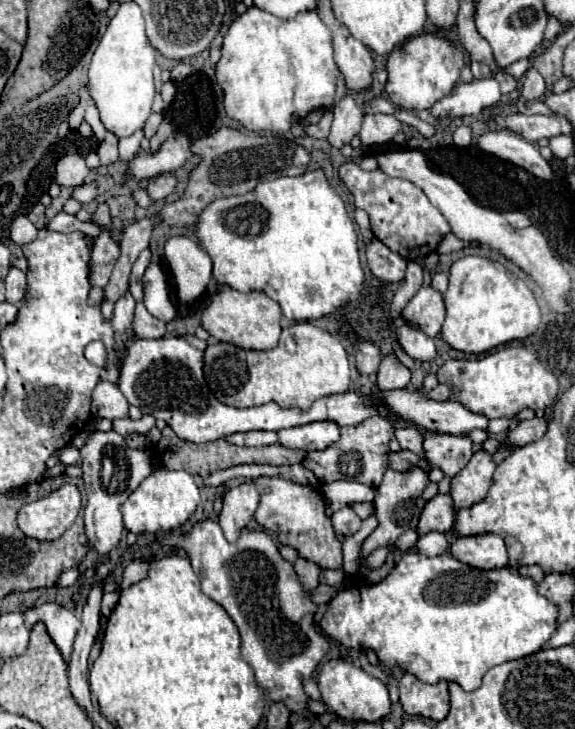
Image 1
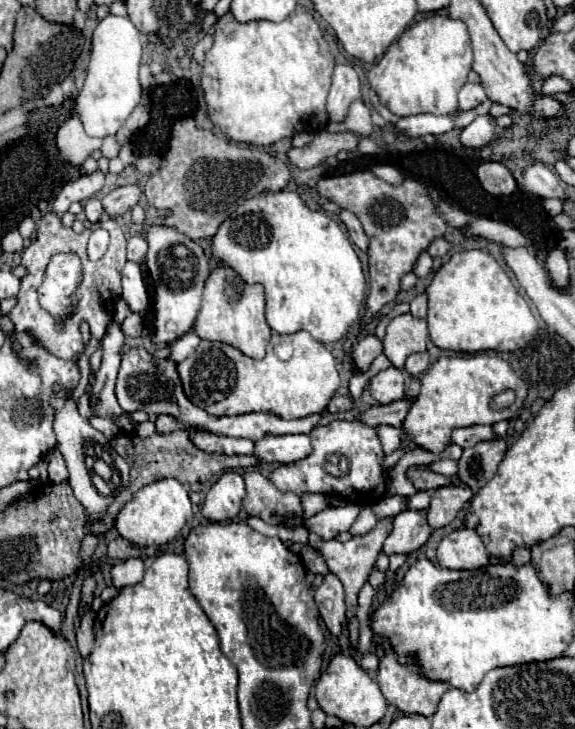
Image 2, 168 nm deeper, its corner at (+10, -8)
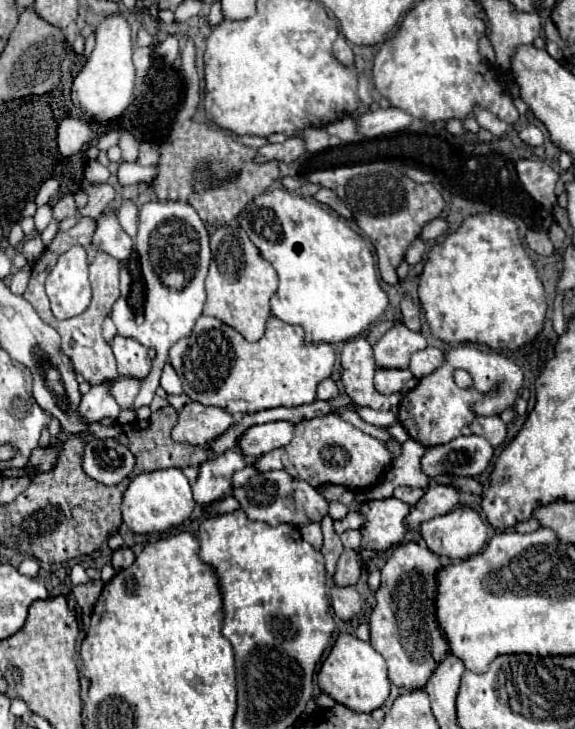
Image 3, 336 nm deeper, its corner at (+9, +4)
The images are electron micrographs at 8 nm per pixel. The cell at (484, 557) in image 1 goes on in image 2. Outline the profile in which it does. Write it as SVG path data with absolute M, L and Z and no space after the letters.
M461 528L441 540L437 546L437 560L449 570L477 570L489 564L489 554L477 532Z

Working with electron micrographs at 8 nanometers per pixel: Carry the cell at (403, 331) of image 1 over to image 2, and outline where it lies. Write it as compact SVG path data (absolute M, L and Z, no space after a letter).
M427 352L409 354L407 362L405 362L405 372L409 372L411 376L421 376L421 372L425 372L427 366L429 366L429 354Z

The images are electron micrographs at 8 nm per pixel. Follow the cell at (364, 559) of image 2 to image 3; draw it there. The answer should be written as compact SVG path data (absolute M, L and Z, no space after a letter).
M344 550L338 558L332 582L334 586L356 586L360 574L362 570L358 566L358 554L354 550Z

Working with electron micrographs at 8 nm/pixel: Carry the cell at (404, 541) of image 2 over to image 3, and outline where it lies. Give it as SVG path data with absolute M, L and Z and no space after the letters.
M386 498L386 500L364 502L358 508L358 512L364 516L364 526L360 530L362 542L356 552L358 552L358 564L364 566L360 560L360 552L364 550L384 552L404 540L406 534L404 518L410 512L410 506L398 498Z

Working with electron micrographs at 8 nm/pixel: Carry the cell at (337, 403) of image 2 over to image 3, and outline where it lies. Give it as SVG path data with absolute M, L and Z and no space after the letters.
M326 378L326 380L322 380L318 384L318 398L320 400L332 400L336 396L338 396L338 388L336 388L336 384L334 384L332 378Z

